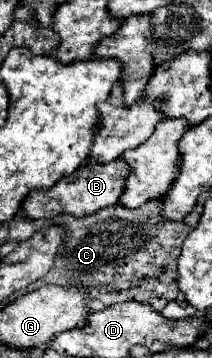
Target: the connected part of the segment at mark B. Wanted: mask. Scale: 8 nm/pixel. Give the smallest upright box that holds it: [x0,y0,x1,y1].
[21,160,127,220]

